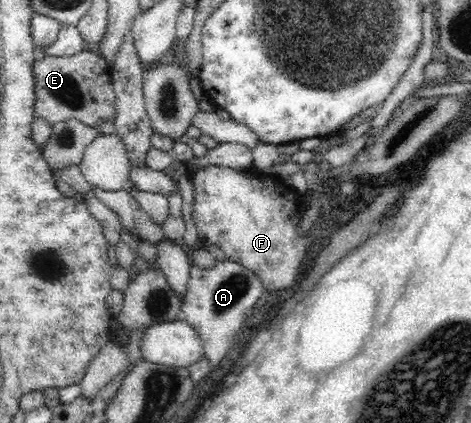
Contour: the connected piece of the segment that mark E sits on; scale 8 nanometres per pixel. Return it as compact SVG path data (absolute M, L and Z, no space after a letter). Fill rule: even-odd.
M93 48L73 54L69 57L36 57L32 66L34 75L34 118L46 121L50 128L55 124L71 121L80 121L82 125L94 127L100 120L115 120L114 116L114 89L111 82L111 73L106 69L106 61Z

